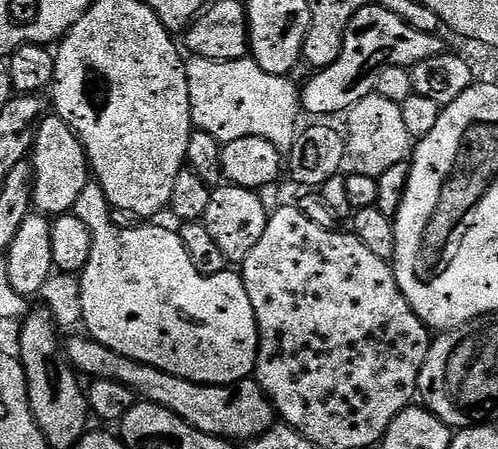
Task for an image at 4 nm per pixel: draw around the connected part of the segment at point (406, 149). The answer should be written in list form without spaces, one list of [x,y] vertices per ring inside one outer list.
[[[372,95],[361,99],[361,103],[354,105],[346,114],[345,120],[347,120],[345,140],[349,157],[352,162],[355,160],[354,168],[358,172],[378,179],[391,167],[397,167],[412,156],[413,138],[405,127],[402,105],[384,97]]]

